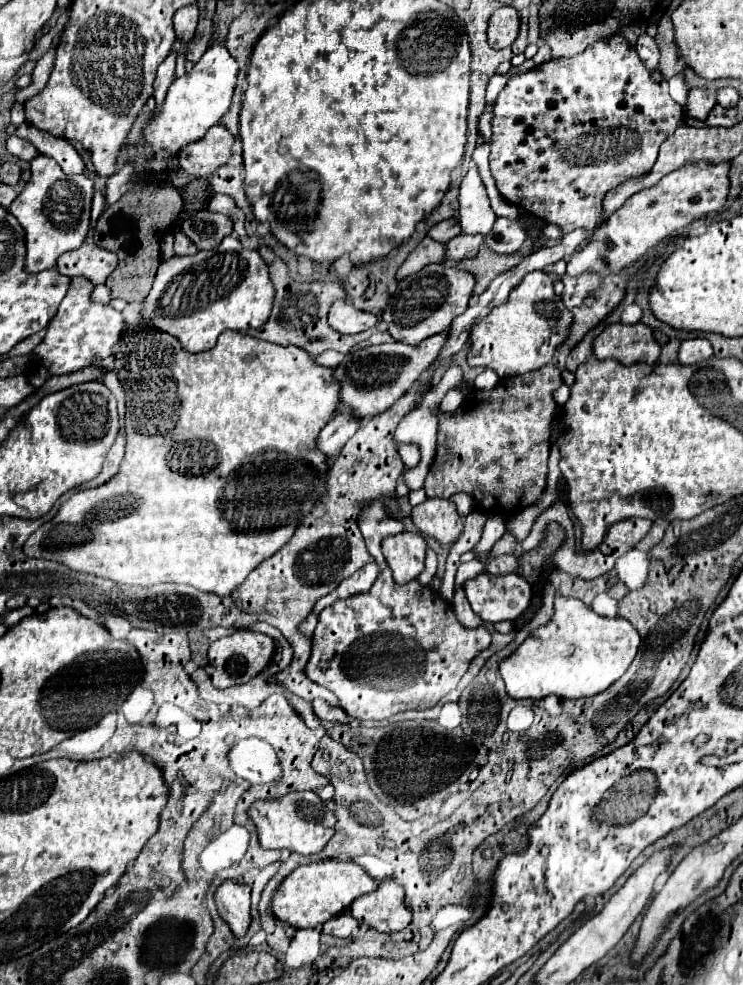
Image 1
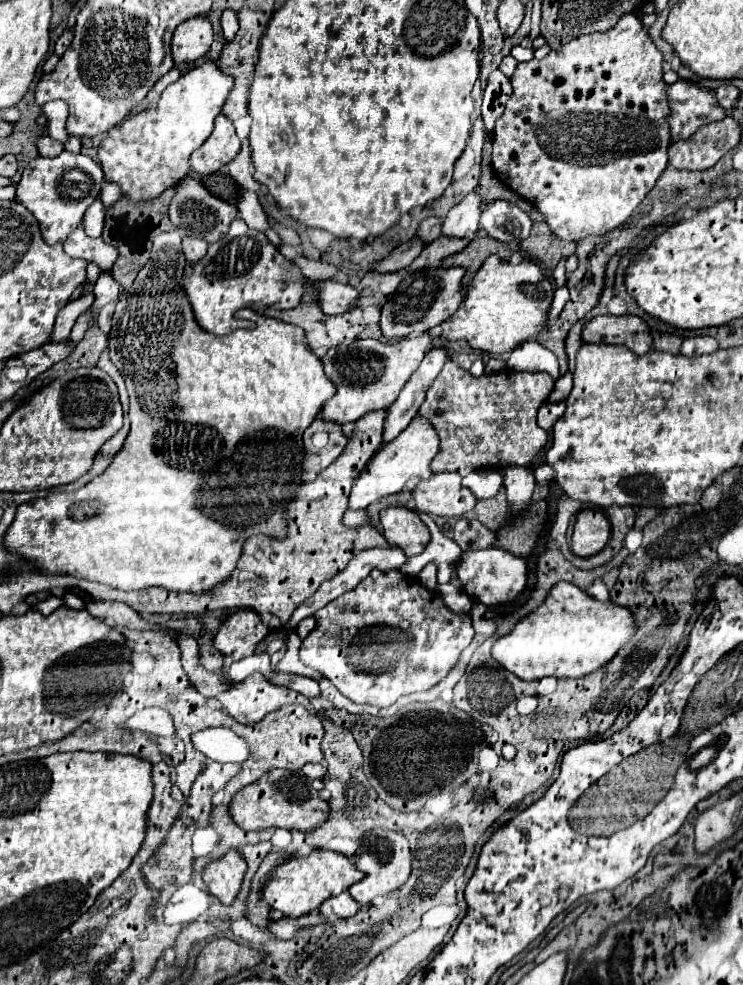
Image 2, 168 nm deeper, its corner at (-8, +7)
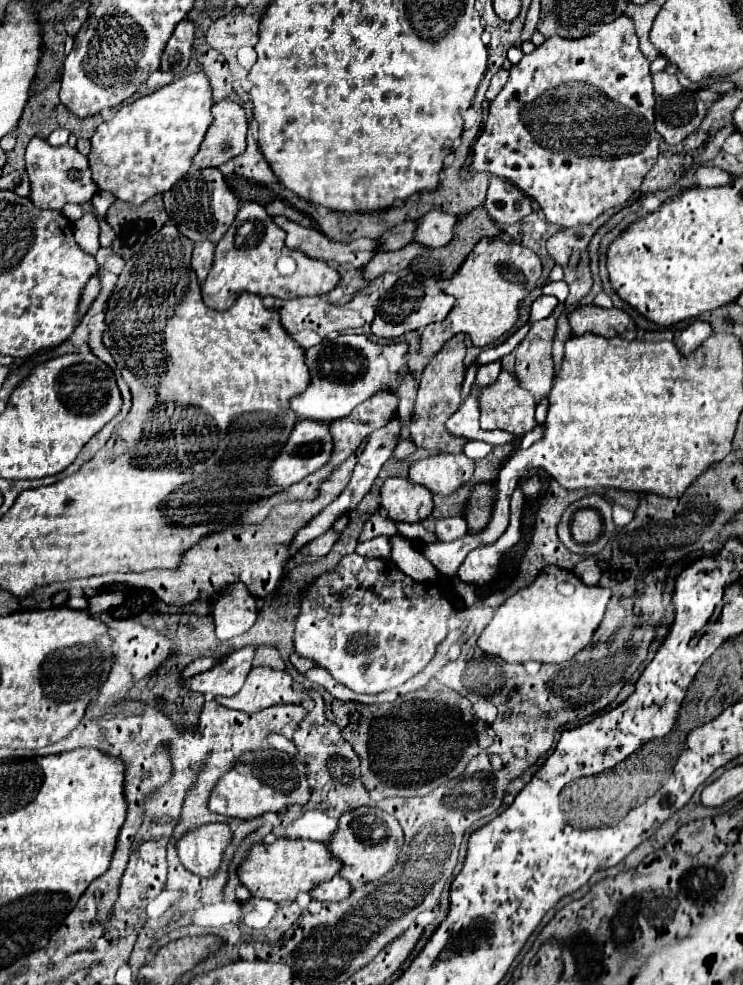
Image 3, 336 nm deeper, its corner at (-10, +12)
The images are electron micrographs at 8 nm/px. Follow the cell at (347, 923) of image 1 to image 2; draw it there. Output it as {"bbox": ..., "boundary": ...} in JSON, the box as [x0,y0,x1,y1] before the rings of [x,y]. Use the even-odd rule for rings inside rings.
{"bbox":[318,891,360,919],"boundary":[[[342,891],[340,895],[334,895],[330,899],[326,899],[326,903],[322,903],[318,907],[318,911],[326,917],[326,919],[336,919],[336,917],[352,917],[356,911],[360,909],[358,903],[354,903],[354,899],[350,897],[348,891]]]}

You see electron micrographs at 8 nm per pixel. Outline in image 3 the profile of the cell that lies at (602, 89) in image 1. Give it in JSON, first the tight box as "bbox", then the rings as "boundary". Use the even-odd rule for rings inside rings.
{"bbox":[470,16,662,228],"boundary":[[[620,16],[614,22],[604,24],[598,32],[592,32],[592,34],[582,36],[578,40],[552,36],[542,46],[538,46],[532,54],[526,54],[518,64],[514,64],[510,68],[510,78],[508,78],[506,86],[490,102],[488,122],[486,122],[480,138],[472,146],[470,170],[488,172],[488,174],[496,174],[500,178],[508,178],[512,184],[520,186],[520,190],[524,190],[524,194],[528,194],[530,198],[534,198],[540,204],[540,208],[542,208],[542,212],[550,224],[556,224],[560,228],[574,228],[574,226],[590,224],[600,214],[604,214],[606,210],[616,208],[616,206],[624,206],[632,198],[632,194],[640,188],[648,170],[654,166],[654,162],[660,154],[660,142],[662,142],[662,138],[658,136],[656,126],[654,126],[656,98],[654,98],[654,86],[652,86],[650,60],[644,58],[644,54],[640,54],[638,46],[640,46],[640,40],[638,40],[638,34],[632,26],[632,18]]]}

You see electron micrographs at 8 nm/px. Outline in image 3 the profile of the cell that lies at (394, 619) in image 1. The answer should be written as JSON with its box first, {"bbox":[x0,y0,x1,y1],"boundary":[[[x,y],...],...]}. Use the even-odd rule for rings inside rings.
{"bbox":[294,552,454,694],"boundary":[[[356,552],[350,554],[350,556],[344,556],[340,566],[336,568],[336,572],[332,574],[324,574],[322,578],[318,578],[314,582],[314,586],[308,586],[304,592],[302,592],[302,608],[300,608],[300,614],[296,616],[296,632],[294,632],[294,650],[298,656],[304,656],[304,658],[310,658],[314,660],[318,666],[322,666],[324,670],[330,672],[330,676],[348,686],[350,690],[354,692],[362,692],[362,694],[380,694],[384,690],[392,690],[400,684],[404,684],[406,680],[410,680],[412,676],[420,674],[428,662],[436,656],[438,652],[438,644],[446,640],[450,628],[448,628],[448,622],[450,618],[454,618],[454,608],[452,604],[448,602],[448,598],[444,598],[444,594],[434,586],[434,584],[428,584],[428,582],[412,582],[412,578],[408,578],[406,574],[402,574],[398,570],[398,566],[392,566],[392,560],[370,560],[370,558],[362,558],[358,556]]]}

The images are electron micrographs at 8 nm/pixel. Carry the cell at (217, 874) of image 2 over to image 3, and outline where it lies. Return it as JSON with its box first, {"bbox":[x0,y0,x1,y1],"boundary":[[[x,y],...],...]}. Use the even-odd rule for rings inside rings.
{"bbox":[178,824,232,878],"boundary":[[[226,824],[200,826],[178,842],[178,856],[182,864],[202,876],[212,878],[222,866],[224,850],[232,844],[232,830]]]}

